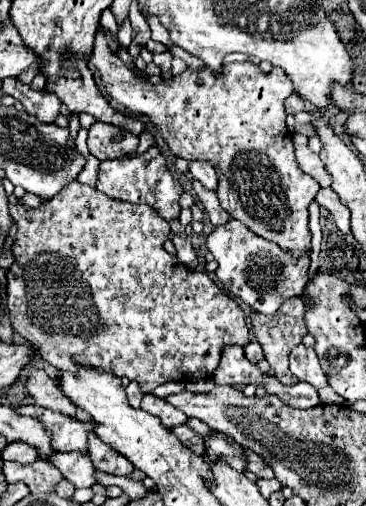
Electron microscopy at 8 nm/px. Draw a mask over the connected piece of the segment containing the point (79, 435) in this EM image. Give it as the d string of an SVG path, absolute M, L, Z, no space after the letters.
M20 405L16 407L22 415L38 419L46 431L52 433L52 447L56 451L78 451L86 453L86 437L94 429L94 423L82 423L78 419L66 419L66 415L50 411L40 405Z

